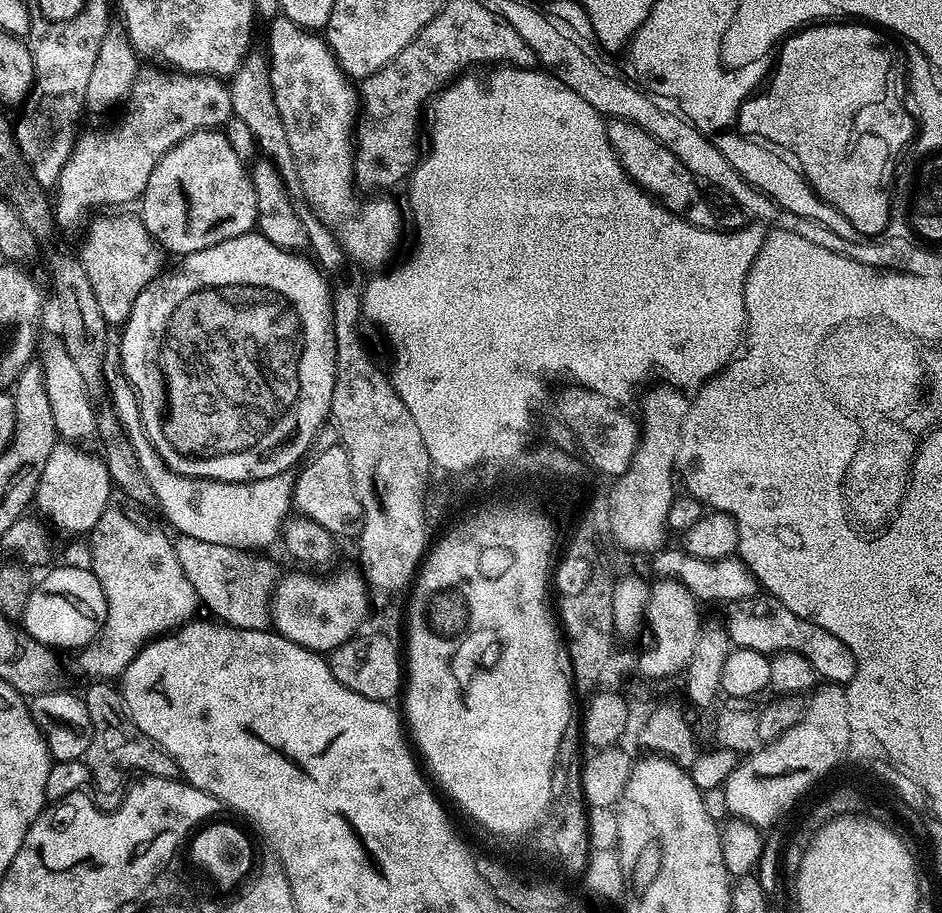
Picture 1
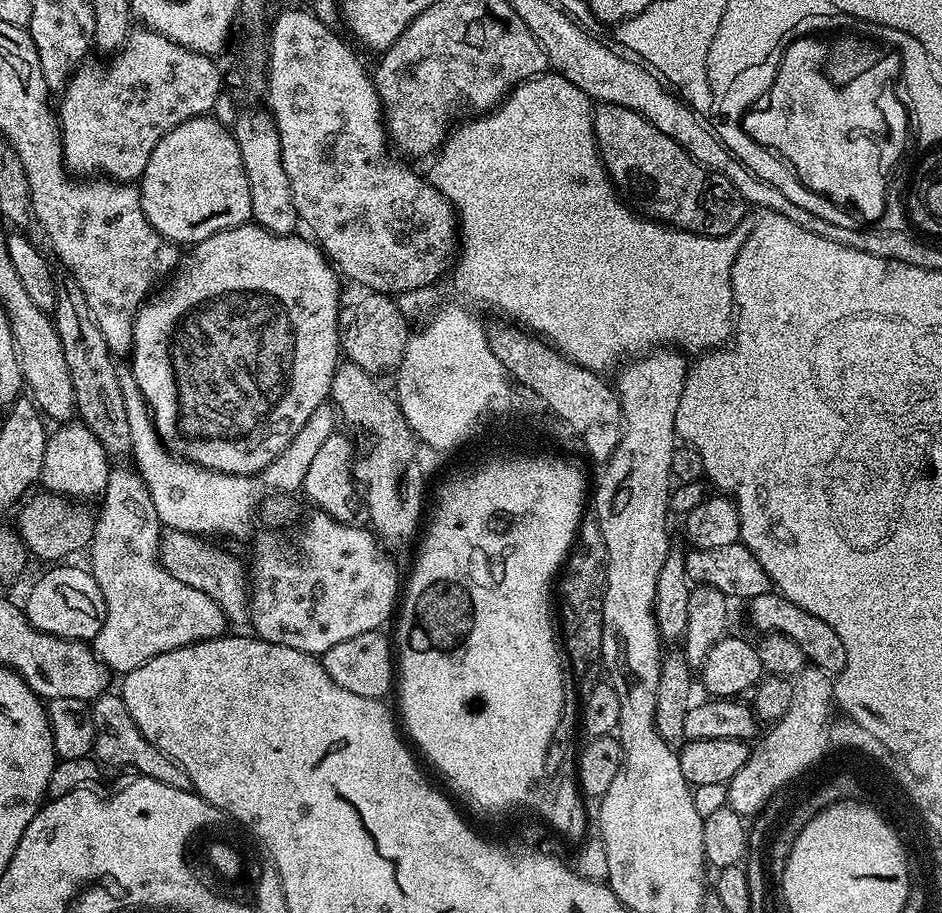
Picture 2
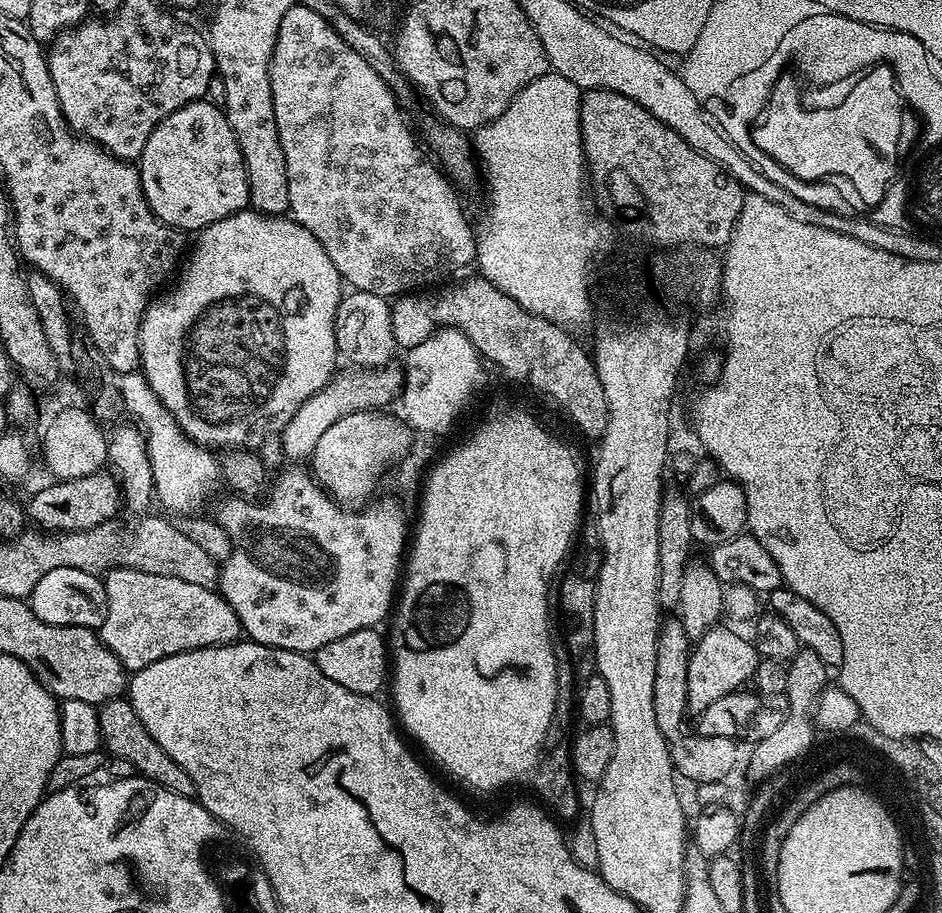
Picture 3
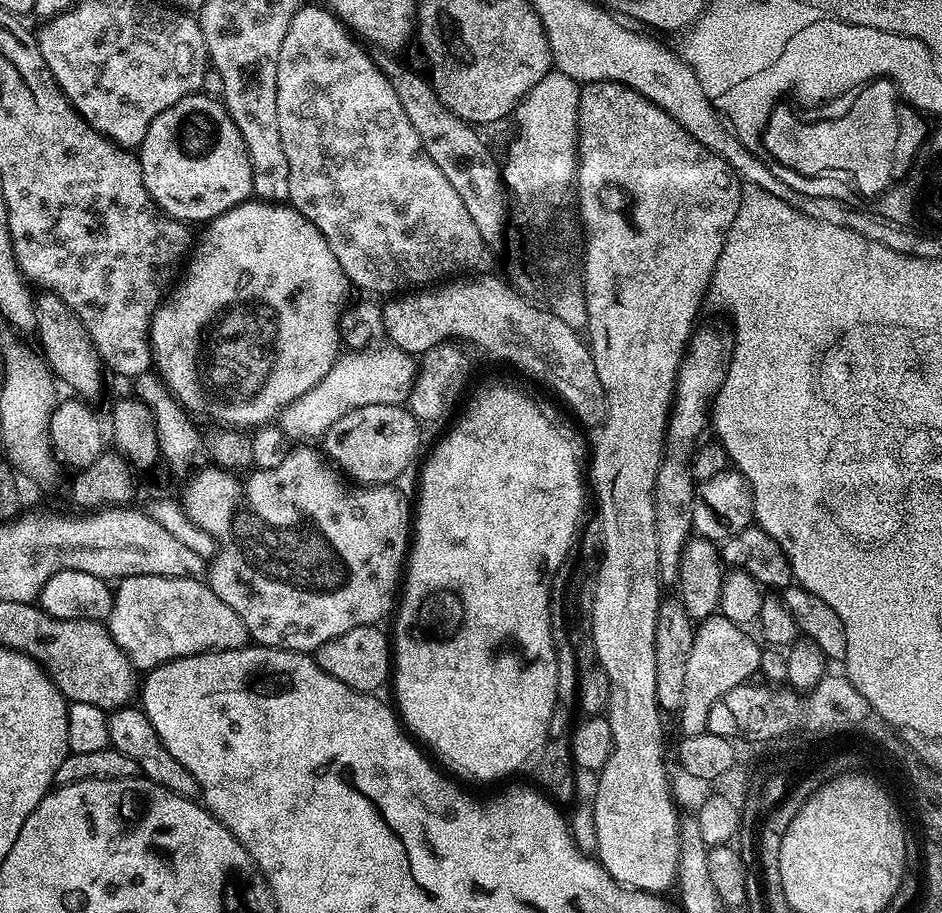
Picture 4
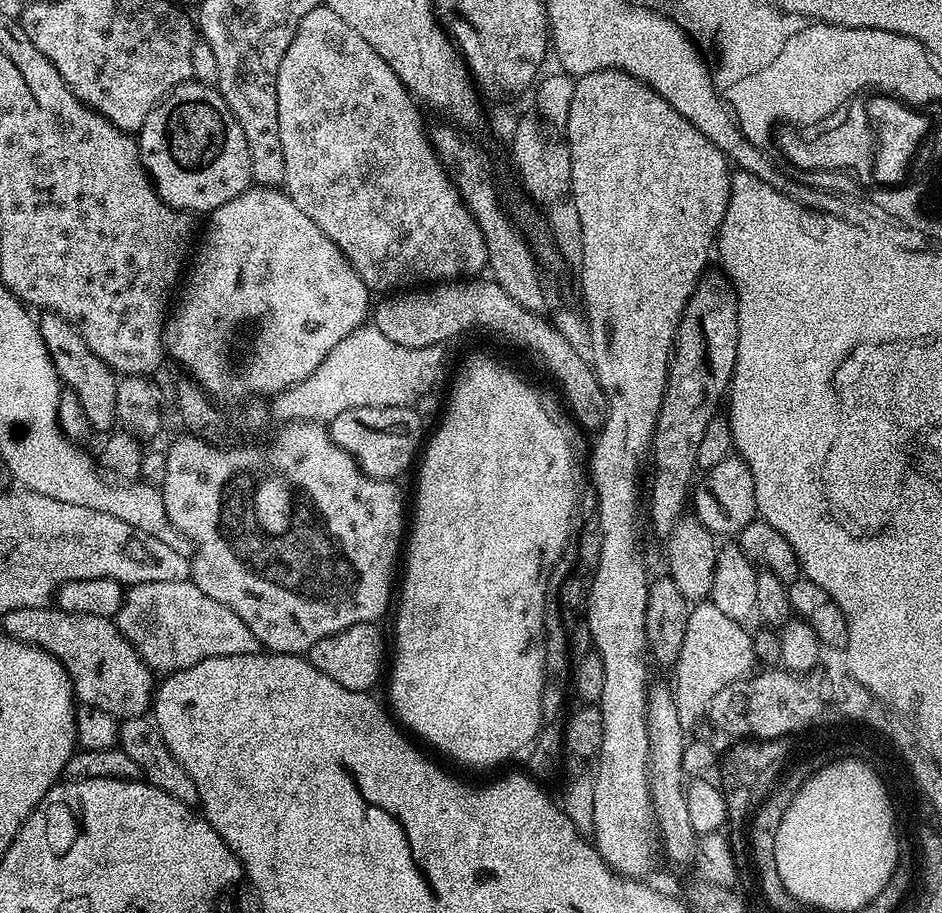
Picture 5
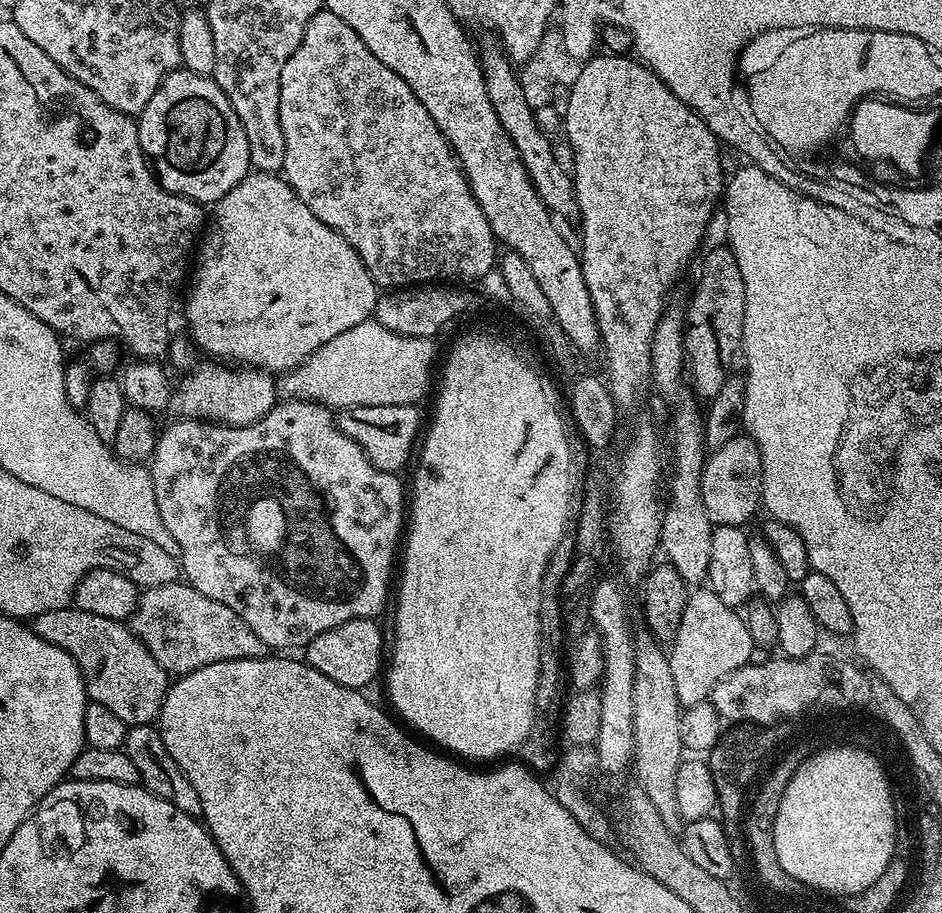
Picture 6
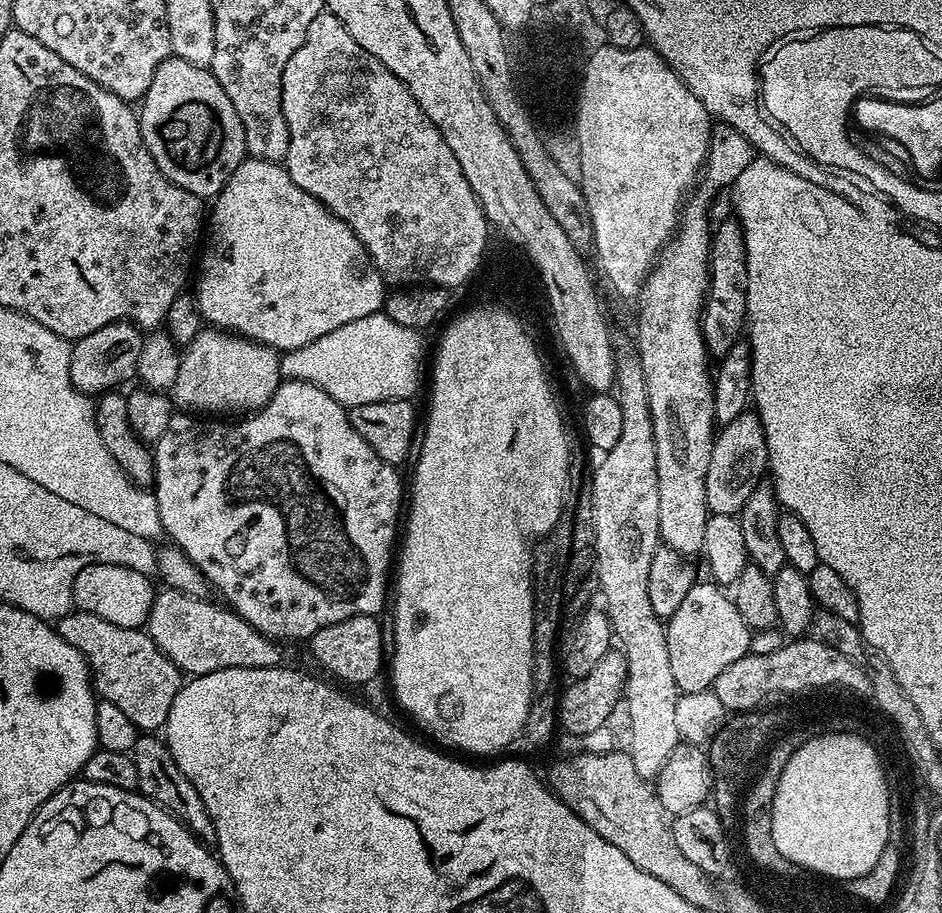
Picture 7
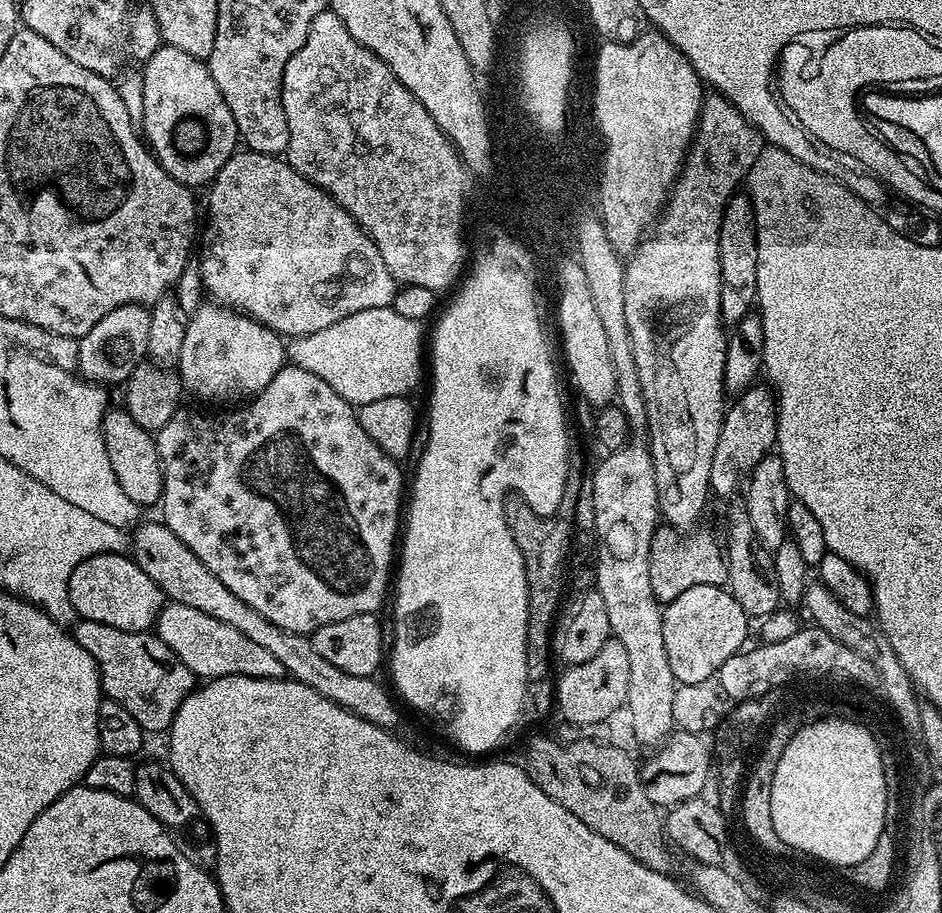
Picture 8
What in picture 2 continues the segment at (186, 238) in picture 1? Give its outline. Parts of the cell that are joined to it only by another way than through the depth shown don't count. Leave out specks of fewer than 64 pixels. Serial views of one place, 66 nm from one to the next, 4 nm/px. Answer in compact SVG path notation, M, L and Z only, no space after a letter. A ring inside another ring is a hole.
M211 115L195 116L166 133L158 146L154 146L154 154L150 154L150 162L146 162L146 170L140 176L138 187L140 205L150 226L177 246L197 244L222 230L230 230L252 220L250 186L246 182L246 170L242 170L238 142L233 133Z

